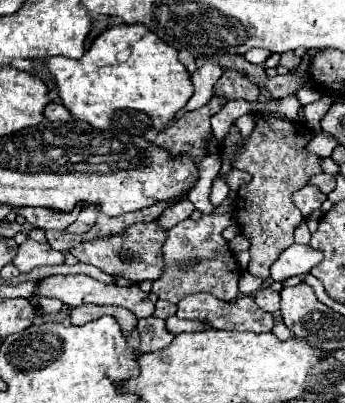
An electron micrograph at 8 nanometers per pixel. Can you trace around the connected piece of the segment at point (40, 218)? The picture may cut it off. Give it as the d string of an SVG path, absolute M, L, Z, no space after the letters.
M21 207L21 209L17 209L17 213L23 215L27 223L31 223L39 229L67 231L67 227L77 219L79 209L69 215L57 215L57 211L45 211L45 209L37 209L37 207Z

